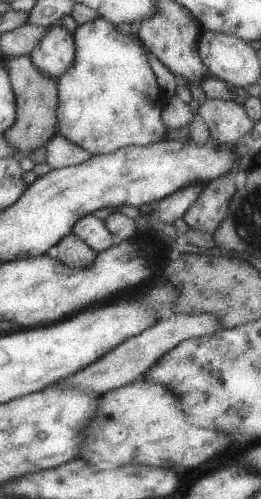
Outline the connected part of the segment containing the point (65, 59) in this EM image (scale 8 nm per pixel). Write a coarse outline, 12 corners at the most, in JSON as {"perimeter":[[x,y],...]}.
{"perimeter":[[50,25],[29,56],[57,81],[73,64],[73,35]]}

